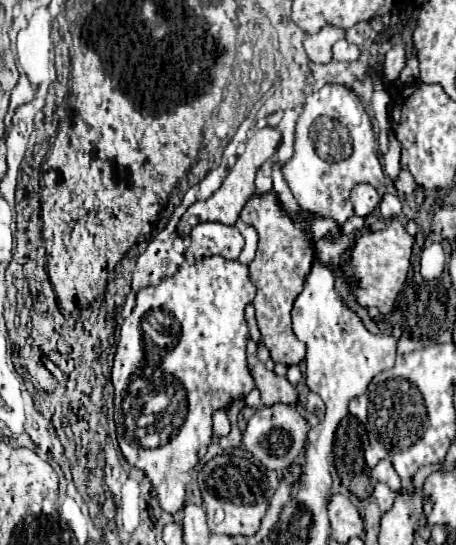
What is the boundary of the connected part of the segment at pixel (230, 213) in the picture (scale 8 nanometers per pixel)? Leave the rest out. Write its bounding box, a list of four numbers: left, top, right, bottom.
[198,127,282,225]

